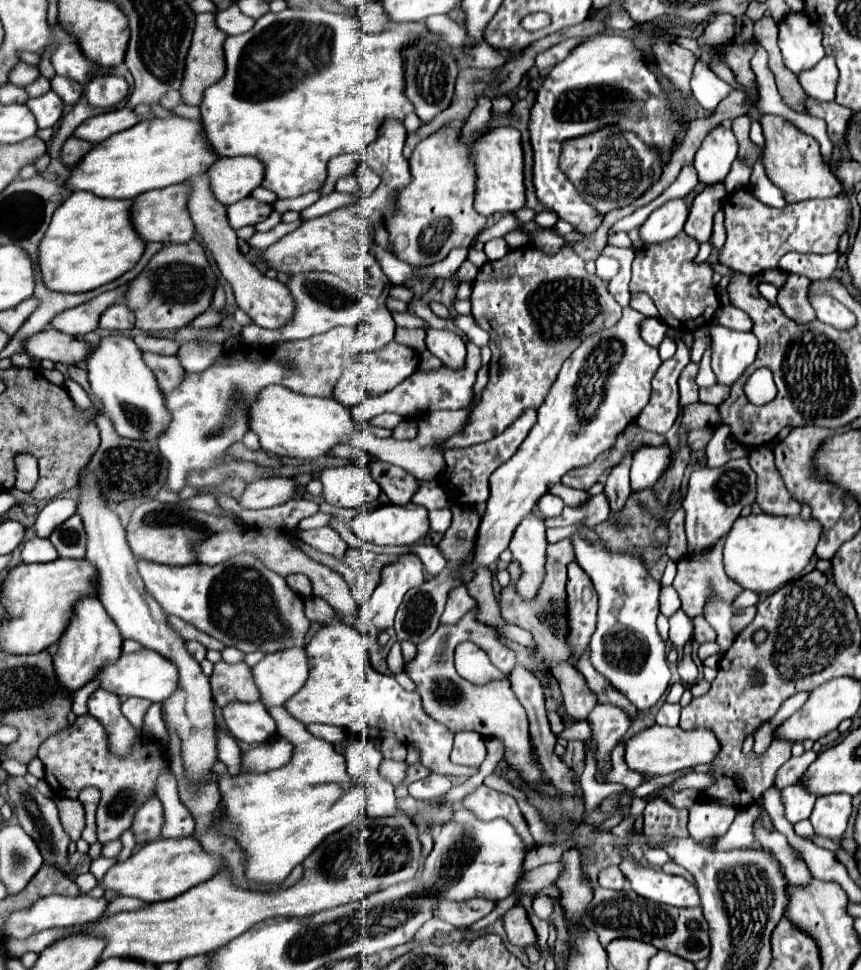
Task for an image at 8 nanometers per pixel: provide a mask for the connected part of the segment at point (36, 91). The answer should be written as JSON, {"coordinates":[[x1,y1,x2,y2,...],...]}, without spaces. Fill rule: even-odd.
{"coordinates":[[39,76,37,78,37,82,31,82,29,86,25,86,25,92,33,98,33,96,41,96,41,94,45,94,45,92,49,92,51,90,51,84,49,84,49,80,47,78,43,78,43,76]]}

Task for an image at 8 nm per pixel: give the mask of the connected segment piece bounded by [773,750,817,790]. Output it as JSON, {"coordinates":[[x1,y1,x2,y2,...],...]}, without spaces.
{"coordinates":[[807,750,807,752,805,752,803,756,799,756,799,758,791,756,791,758,777,770,777,776,775,776,773,786,775,786,777,790,783,790,785,786,797,782,797,780,805,774,805,770,809,768,809,764,811,764,815,758,817,758,817,754,815,754,813,750]]}

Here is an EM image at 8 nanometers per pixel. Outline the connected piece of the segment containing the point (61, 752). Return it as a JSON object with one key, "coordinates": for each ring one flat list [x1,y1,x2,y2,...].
{"coordinates":[[83,714,67,730,41,744,39,758,45,764,45,780,55,796,77,799,85,787,97,786,101,790,101,802,97,808,97,840,107,844,117,840,131,826,135,812,157,794,157,778,167,770,163,748,165,746,159,738,139,734,129,756,121,758,109,750,109,736,103,724,91,714]]}

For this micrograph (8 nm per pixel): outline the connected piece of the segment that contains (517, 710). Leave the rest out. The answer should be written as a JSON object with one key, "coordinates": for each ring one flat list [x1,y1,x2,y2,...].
{"coordinates":[[471,610,469,614,465,614,461,622,457,622,457,626,439,626,435,634,429,638,429,642,425,642,425,646,417,646,417,658,405,668,409,678,417,684,417,692,423,698,423,710,437,722,445,724,451,732,473,730,485,738,501,738,505,744,505,760,515,770,519,770,521,776,533,788,551,792,551,786,541,782,541,770,537,762,533,762,531,758,527,712,517,700,515,692,511,690,511,682,507,678,501,678,501,680,495,680,483,686,475,686,455,672,455,664,453,664,455,646,465,640,485,650,487,656,491,658,491,664,497,666,503,674,509,674,513,670,515,654,499,642,493,630,489,630,487,626,481,626,481,622,473,618,473,610]]}

